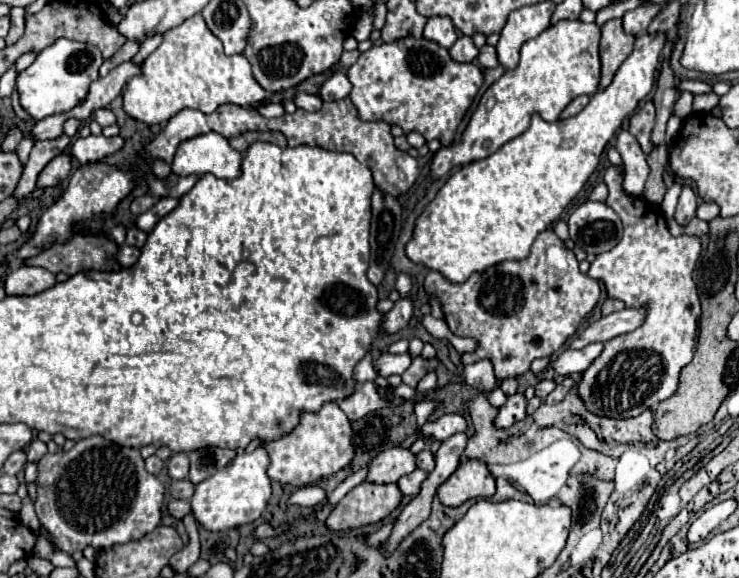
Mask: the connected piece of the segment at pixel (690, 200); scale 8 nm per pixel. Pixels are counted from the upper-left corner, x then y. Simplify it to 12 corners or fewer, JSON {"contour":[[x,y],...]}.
{"contour":[[685,185],[679,197],[675,221],[685,227],[695,217],[697,197]]}

